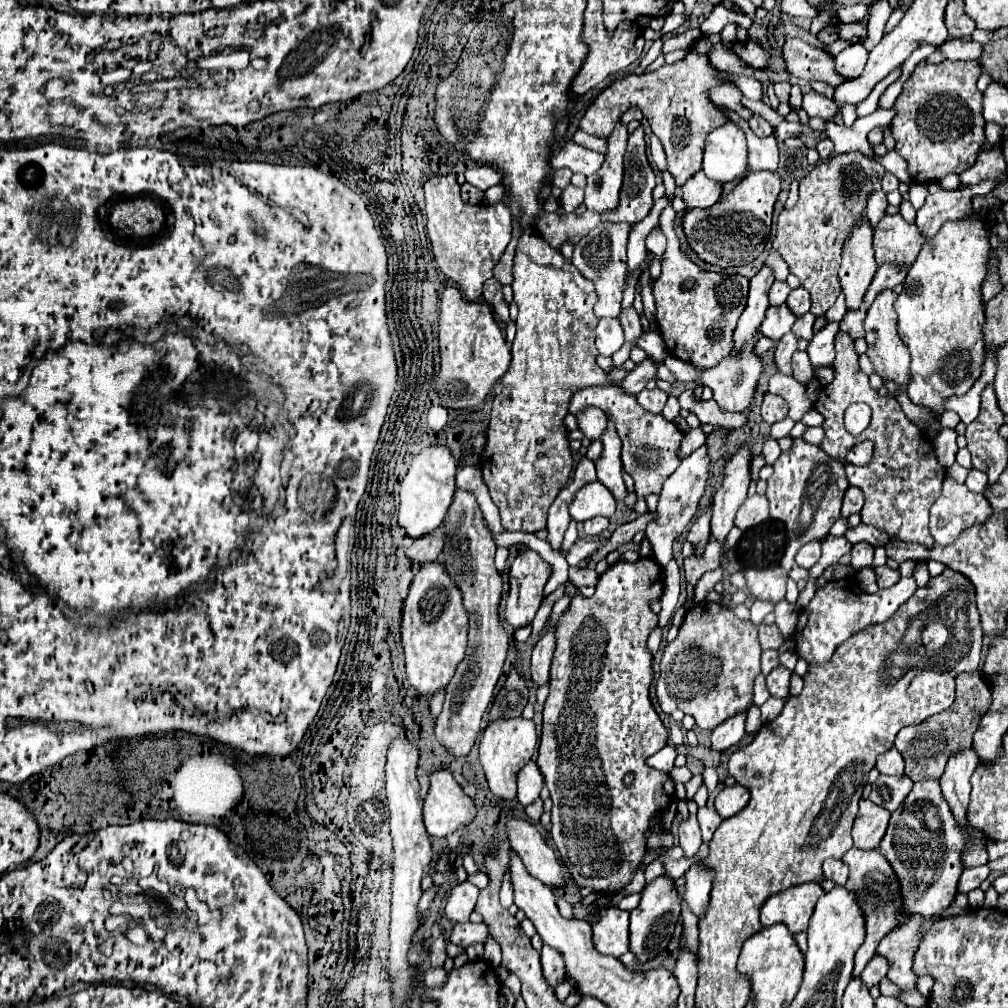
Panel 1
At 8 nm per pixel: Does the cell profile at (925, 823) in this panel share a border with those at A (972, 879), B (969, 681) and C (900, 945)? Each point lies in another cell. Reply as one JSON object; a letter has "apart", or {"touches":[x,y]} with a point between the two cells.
{"A":{"touches":[958,880]},"B":{"touches":[927,778]},"C":{"touches":[923,915]}}

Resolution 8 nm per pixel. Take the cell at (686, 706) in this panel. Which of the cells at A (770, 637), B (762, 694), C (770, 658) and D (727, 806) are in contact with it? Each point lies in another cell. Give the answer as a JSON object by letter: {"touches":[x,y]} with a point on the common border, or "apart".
{"A":{"touches":[758,638]},"B":{"touches":[754,687]},"C":{"touches":[760,661]},"D":"apart"}

